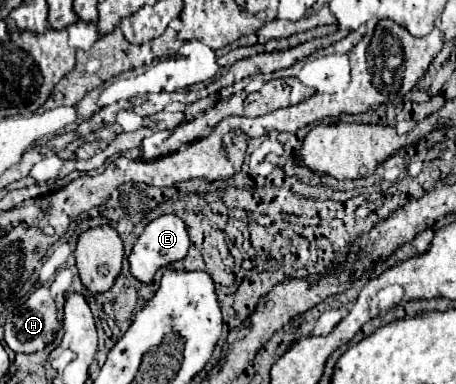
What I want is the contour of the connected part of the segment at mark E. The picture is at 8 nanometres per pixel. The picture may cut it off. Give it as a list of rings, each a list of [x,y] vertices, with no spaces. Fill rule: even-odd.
[[[164,214],[164,216],[158,216],[156,220],[152,220],[144,232],[138,236],[134,248],[132,248],[132,254],[130,254],[130,274],[134,278],[138,278],[140,282],[152,282],[154,274],[158,268],[162,266],[168,266],[170,262],[176,262],[176,260],[182,260],[188,252],[188,246],[190,246],[190,236],[188,236],[188,226],[182,218],[178,218],[176,214]]]

